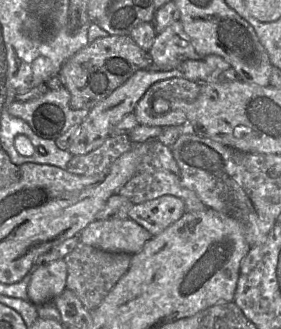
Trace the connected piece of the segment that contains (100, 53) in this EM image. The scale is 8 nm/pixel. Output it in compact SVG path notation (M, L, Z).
M109 35L95 39L69 58L63 64L59 75L63 86L71 94L71 108L91 110L137 71L152 65L149 53L140 48L129 35Z

